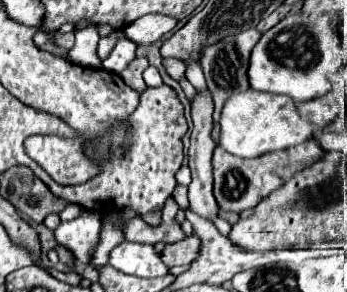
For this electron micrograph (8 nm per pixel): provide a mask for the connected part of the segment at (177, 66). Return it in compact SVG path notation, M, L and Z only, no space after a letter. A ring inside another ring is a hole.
M164 59L164 67L166 67L166 73L168 73L174 81L184 79L186 67L184 67L182 61L178 61L178 59Z

